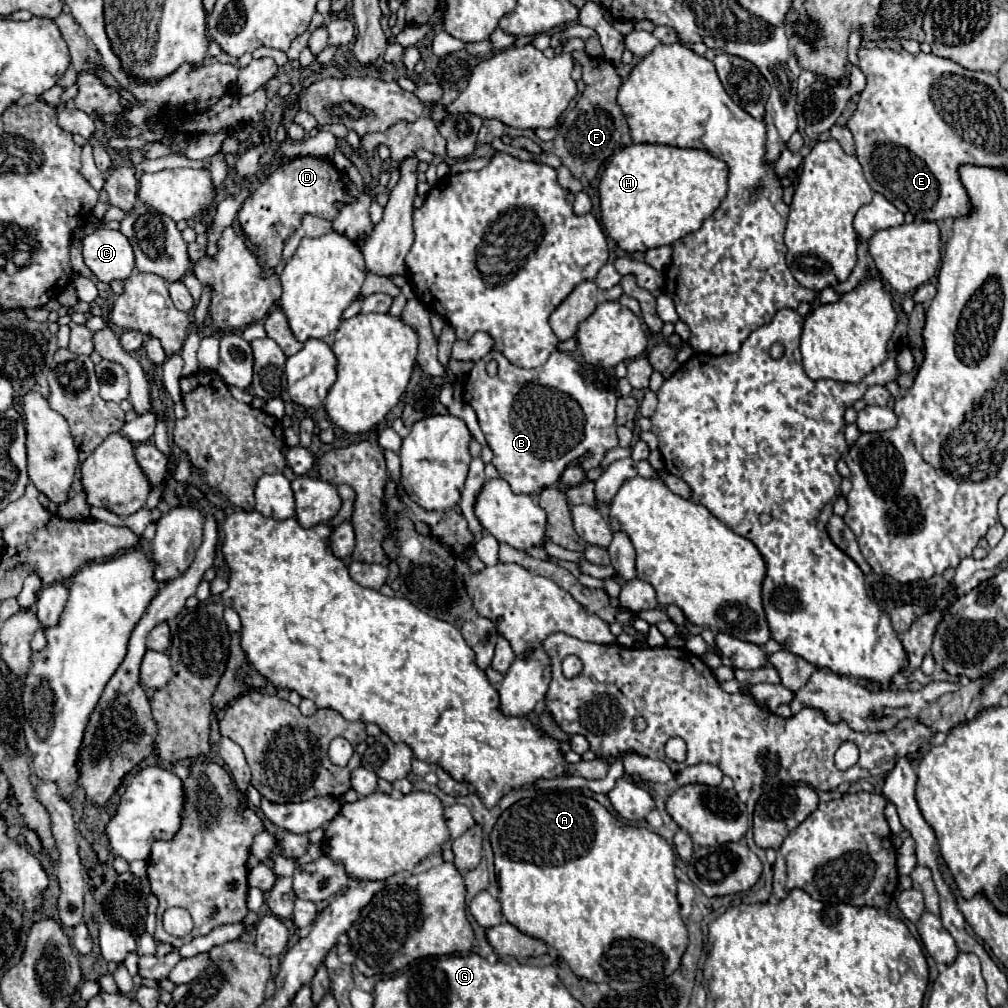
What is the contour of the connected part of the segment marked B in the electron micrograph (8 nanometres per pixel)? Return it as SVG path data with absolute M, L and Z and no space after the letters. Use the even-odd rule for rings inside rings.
M493 350L483 360L477 360L473 364L473 370L469 372L469 378L465 382L463 398L477 412L479 426L483 428L487 444L495 456L493 466L515 494L541 494L543 488L559 482L567 466L583 466L583 470L587 472L591 468L597 468L609 450L619 448L615 424L615 394L599 390L593 384L585 382L585 378L579 374L577 362L569 354L559 350L555 350L543 366L529 370L513 366L511 362L507 362L507 358L503 358L503 354ZM491 360L499 362L497 376L487 374L487 362Z

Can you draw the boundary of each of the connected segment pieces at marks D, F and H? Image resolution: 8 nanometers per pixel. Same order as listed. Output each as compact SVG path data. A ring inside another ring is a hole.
M297 156L285 166L277 168L241 206L237 222L249 242L259 248L265 268L275 268L283 260L283 246L287 238L299 228L303 214L315 214L319 218L335 220L343 204L351 204L357 198L351 196L343 184L343 172L335 168L329 158L321 156Z
M573 52L575 60L581 62L583 66L583 82L585 82L585 90L581 94L581 98L577 100L575 108L571 112L567 112L565 120L561 122L561 128L557 132L557 136L551 142L541 142L537 140L533 130L517 130L517 128L509 128L499 120L483 120L483 126L479 130L479 138L477 142L491 142L493 138L499 138L501 134L509 134L513 136L527 136L533 142L537 142L543 152L551 152L555 156L559 156L561 164L565 168L569 168L569 172L579 178L583 184L589 184L601 164L617 150L623 148L625 144L631 144L631 134L629 134L629 124L625 120L623 110L617 104L617 92L621 88L621 76L617 74L615 66L611 62L607 62L605 58L589 58L585 52Z
M631 144L613 154L609 166L601 174L599 200L601 200L601 222L625 252L645 252L659 246L669 246L675 240L699 230L727 194L727 164L705 150L675 148L661 144Z

